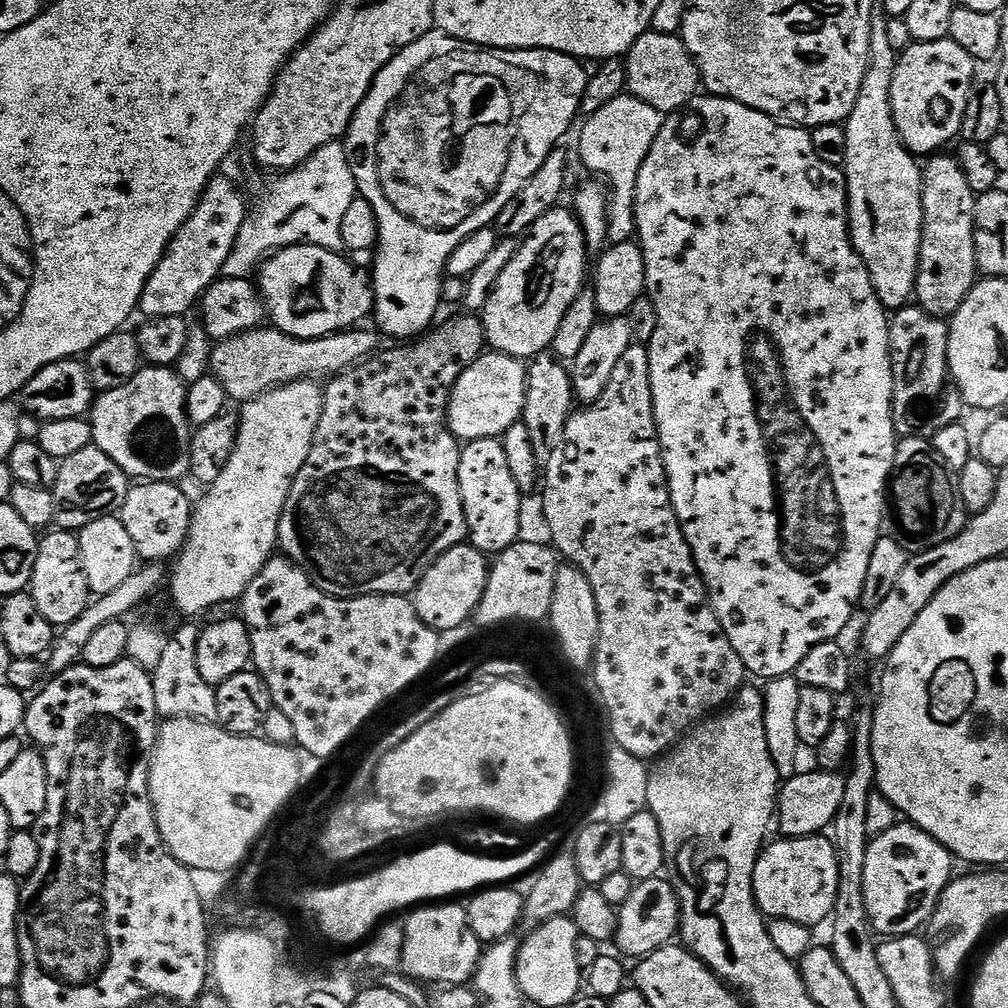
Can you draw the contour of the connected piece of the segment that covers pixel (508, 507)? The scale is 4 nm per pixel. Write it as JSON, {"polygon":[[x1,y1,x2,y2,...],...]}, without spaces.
{"polygon":[[487,436,481,440,469,440,461,447,458,486,468,523,467,539,474,547,485,554,499,554,521,539,522,486,514,478,503,439]]}

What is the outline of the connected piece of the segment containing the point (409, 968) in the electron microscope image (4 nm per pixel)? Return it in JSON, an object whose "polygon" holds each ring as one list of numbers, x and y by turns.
{"polygon":[[440,902,435,906,420,906,411,913,406,920,404,933,406,946,404,947,403,971,417,982,435,986,464,986,475,977,476,967,480,964,482,945,474,930,470,930,470,918,467,907,460,902]]}

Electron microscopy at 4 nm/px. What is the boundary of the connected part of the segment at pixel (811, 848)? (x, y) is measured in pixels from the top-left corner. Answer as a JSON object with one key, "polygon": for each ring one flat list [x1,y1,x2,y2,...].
{"polygon":[[817,834,776,838,761,851,754,866,752,892,756,896,756,905,765,917,817,926,835,913,840,855,836,852,835,843,826,837]]}

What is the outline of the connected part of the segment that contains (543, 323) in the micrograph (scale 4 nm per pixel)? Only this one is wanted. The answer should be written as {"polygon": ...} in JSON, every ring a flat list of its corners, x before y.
{"polygon":[[557,206,538,218,524,241,525,244,517,247,510,266,502,270,482,309,482,319,487,343,495,351,535,358,551,349,554,334,558,334,562,318,566,318,566,310,570,310,574,298,584,291,584,275,590,272,590,251,575,212,564,206]]}

